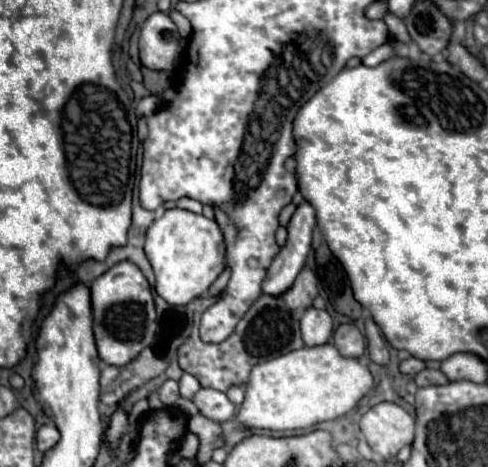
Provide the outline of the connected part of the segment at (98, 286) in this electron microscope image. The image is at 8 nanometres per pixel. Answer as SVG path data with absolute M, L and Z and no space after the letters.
M121 261L93 281L91 307L97 351L107 365L127 365L155 339L157 315L151 285L135 263Z

